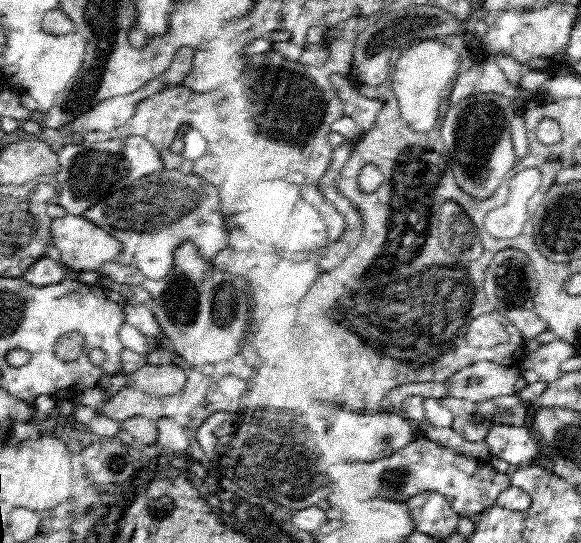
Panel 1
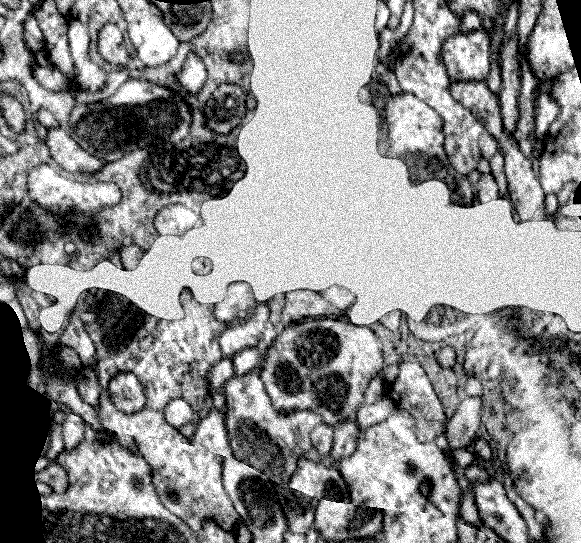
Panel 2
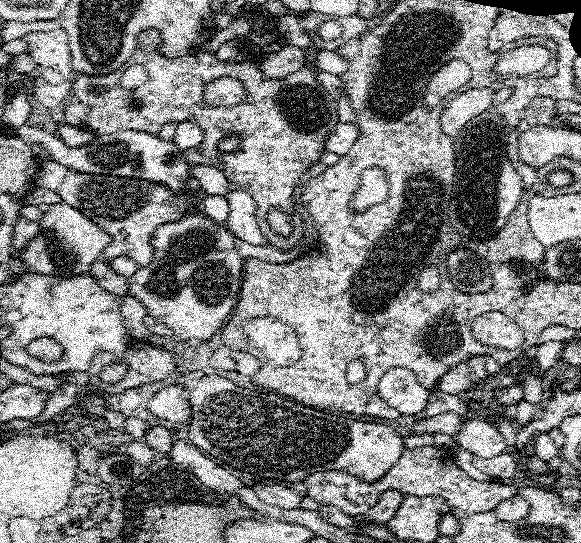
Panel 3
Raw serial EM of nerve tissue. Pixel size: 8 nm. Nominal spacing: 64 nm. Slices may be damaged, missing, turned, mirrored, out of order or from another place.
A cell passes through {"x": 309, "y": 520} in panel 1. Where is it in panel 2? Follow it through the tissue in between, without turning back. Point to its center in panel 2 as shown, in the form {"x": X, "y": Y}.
{"x": 489, "y": 191}

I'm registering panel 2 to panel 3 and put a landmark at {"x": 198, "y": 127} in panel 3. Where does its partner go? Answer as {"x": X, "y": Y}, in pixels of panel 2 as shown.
{"x": 169, "y": 406}

